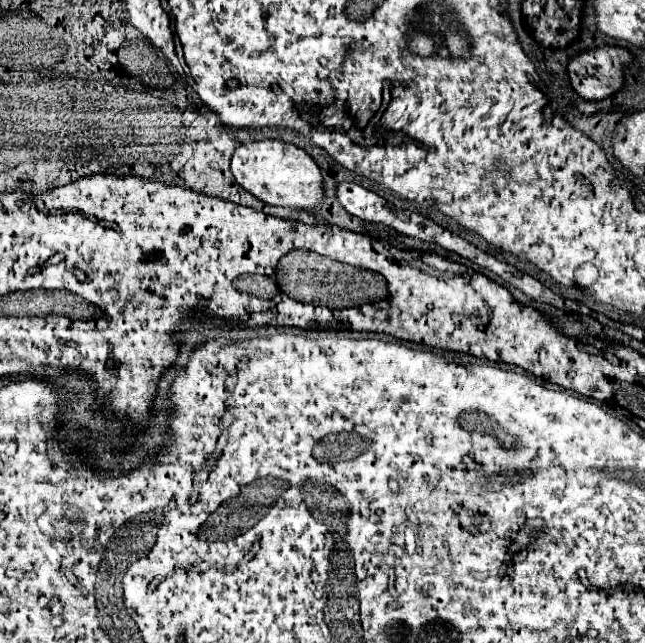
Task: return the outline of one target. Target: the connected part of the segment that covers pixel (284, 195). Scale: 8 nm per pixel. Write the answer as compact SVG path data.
M262 140L240 144L232 156L232 174L236 182L274 206L294 206L294 208L316 208L322 202L322 174L318 164L298 146L282 140Z

